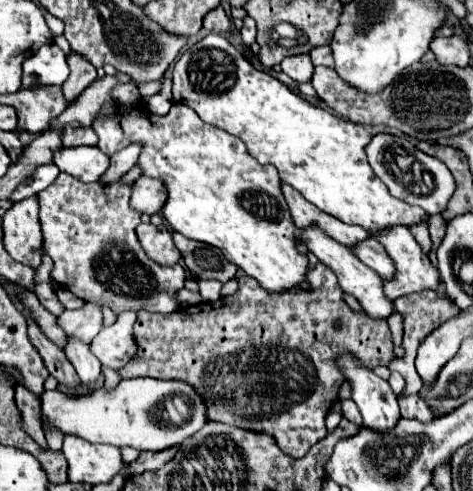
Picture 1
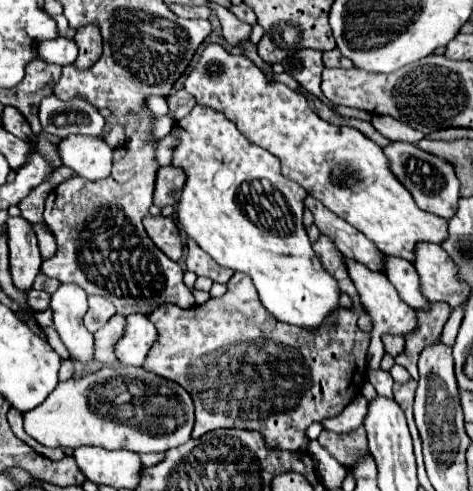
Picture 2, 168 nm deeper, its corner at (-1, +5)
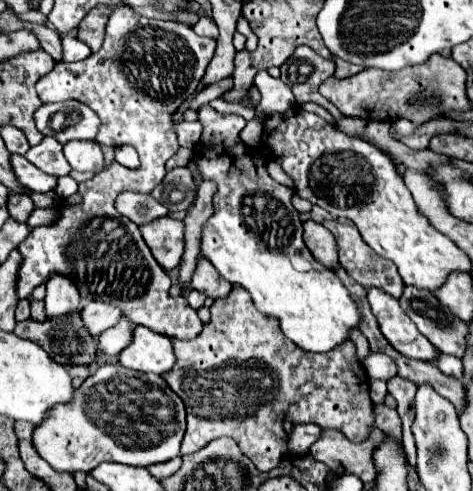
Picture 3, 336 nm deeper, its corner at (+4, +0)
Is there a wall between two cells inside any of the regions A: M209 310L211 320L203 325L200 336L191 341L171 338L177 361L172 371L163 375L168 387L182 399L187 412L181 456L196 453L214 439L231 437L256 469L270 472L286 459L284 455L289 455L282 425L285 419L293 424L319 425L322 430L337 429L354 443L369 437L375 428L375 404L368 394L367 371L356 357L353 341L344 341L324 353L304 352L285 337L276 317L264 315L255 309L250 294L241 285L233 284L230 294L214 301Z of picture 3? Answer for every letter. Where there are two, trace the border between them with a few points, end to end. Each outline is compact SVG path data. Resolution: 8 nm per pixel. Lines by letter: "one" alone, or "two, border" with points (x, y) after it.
A: one

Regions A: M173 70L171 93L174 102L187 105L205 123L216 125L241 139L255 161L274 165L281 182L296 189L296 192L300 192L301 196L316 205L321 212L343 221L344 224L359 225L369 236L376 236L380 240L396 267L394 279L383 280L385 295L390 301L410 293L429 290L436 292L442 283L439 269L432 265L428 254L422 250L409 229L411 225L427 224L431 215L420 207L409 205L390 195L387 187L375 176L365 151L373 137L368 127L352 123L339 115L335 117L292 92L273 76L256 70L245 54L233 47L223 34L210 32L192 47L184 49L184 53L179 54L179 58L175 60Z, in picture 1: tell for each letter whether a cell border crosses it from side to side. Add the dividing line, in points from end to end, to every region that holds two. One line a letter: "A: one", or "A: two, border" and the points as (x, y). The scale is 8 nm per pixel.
A: two, border (409, 227), (397, 225), (380, 231), (375, 235)

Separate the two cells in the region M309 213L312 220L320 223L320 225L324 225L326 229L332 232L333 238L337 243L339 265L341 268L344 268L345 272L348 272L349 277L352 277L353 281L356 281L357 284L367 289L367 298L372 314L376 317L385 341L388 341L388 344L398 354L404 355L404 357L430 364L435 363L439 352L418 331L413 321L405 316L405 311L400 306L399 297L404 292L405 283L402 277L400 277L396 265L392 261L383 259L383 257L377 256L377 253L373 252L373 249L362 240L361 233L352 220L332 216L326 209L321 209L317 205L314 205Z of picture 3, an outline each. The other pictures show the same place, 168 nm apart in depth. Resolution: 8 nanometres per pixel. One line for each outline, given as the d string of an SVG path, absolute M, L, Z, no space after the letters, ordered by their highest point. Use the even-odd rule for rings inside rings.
M314 205L309 213L312 220L324 225L326 229L332 232L337 243L339 265L345 269L345 272L348 272L353 281L356 281L357 284L362 285L365 289L372 287L381 289L383 293L390 297L399 299L404 292L405 283L399 275L398 268L392 261L383 259L383 257L377 256L377 253L373 252L373 249L362 240L361 233L352 220L332 216L326 209L321 209L317 205Z
M374 287L367 289L367 298L385 341L388 341L388 344L398 354L409 357L409 359L435 363L439 352L418 331L413 321L405 316L399 299L390 297L381 289Z

